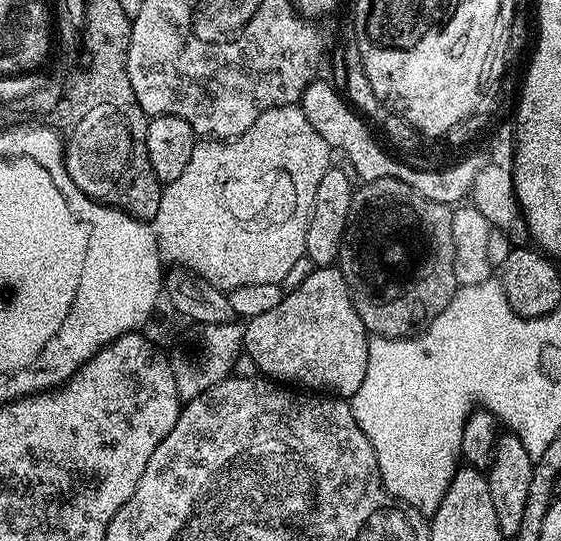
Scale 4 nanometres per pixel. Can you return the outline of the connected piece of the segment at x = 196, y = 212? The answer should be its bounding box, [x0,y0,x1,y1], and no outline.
[151,105,331,290]

